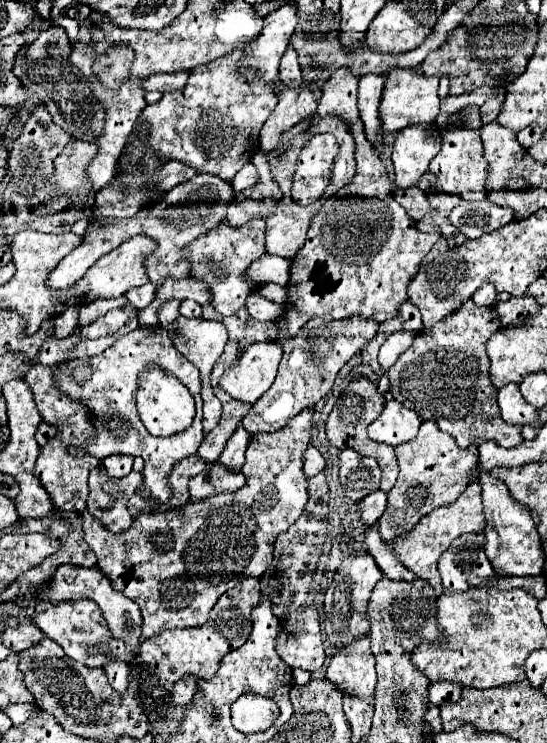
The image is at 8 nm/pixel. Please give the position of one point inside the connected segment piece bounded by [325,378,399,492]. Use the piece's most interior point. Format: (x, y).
(347, 425)

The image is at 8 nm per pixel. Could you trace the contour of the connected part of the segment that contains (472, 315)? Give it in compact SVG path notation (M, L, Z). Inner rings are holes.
M467 300L459 310L439 320L433 328L417 332L413 344L397 358L397 362L387 370L391 380L391 396L401 402L405 408L417 412L423 420L435 422L443 432L451 434L461 448L471 444L481 444L485 440L495 440L503 448L513 448L523 442L521 426L511 426L501 422L499 406L497 406L497 390L489 380L489 356L485 352L487 340L497 332L499 316L495 308L479 308L473 300Z

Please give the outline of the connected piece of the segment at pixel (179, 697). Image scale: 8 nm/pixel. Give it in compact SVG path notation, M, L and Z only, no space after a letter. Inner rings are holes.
M181 678L181 682L175 682L173 690L171 690L173 704L185 706L193 698L195 690L197 690L197 678Z

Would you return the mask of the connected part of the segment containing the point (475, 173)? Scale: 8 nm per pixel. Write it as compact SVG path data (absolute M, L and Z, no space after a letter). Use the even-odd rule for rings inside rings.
M465 128L447 130L443 134L441 150L431 160L429 170L439 178L439 184L447 194L457 194L459 198L465 198L465 200L485 200L489 196L489 192L485 190L489 166L485 162L483 142L477 130L465 130Z

